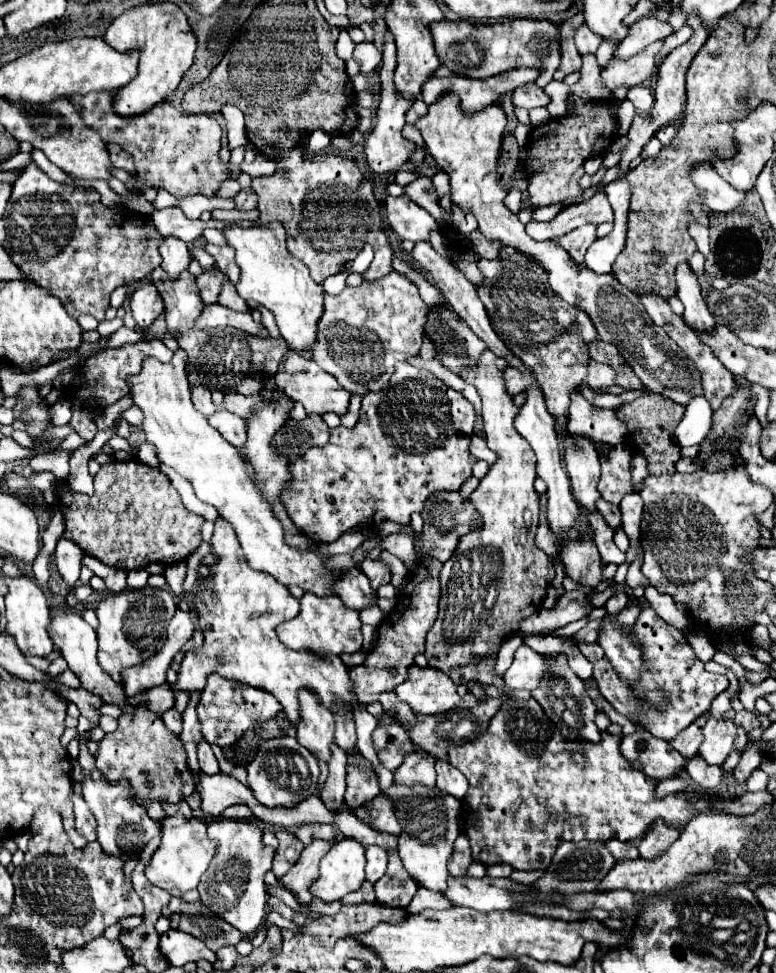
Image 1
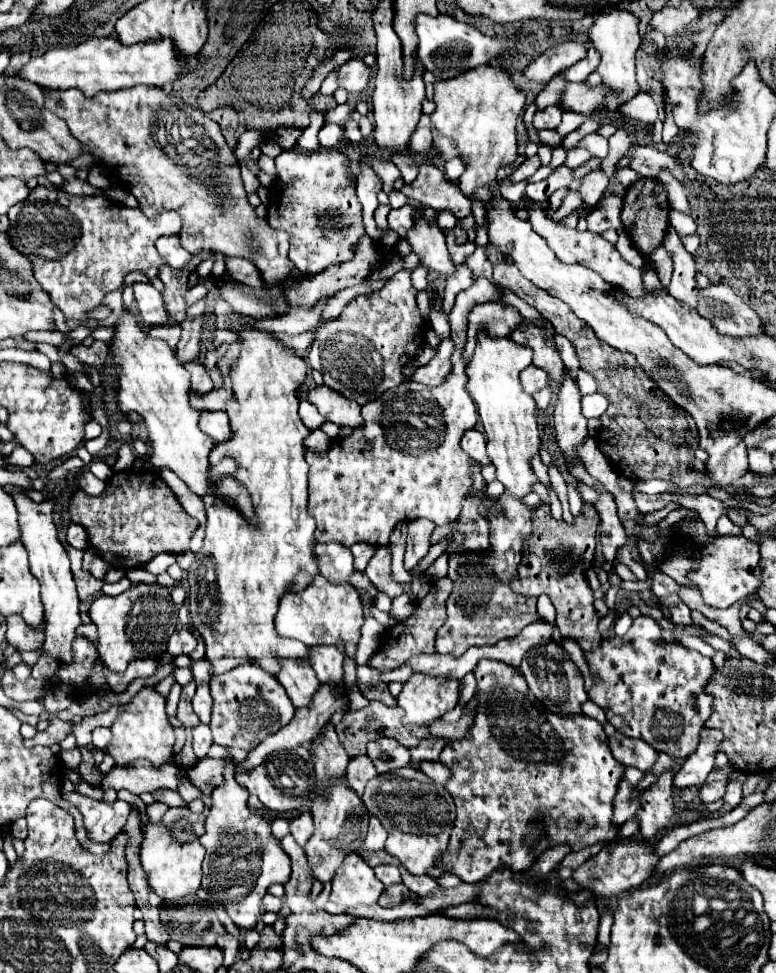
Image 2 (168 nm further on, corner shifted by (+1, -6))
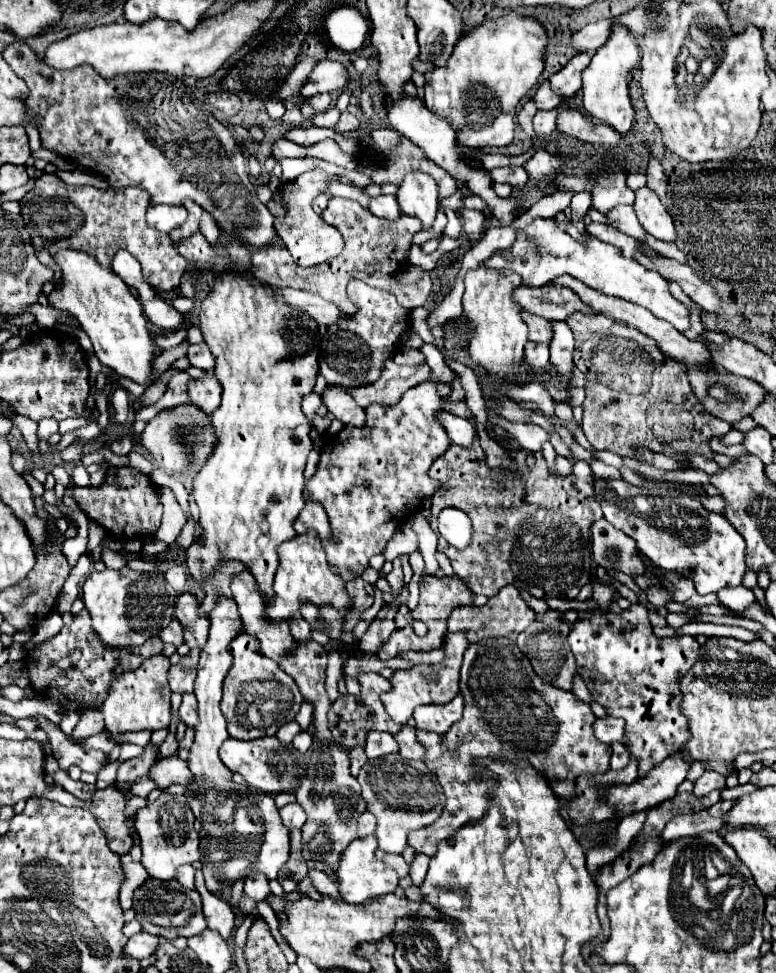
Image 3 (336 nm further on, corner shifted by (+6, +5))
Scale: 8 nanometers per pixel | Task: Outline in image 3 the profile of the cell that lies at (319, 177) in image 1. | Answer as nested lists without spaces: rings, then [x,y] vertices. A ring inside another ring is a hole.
[[[316,168],[316,170],[310,170],[302,176],[298,176],[296,180],[292,182],[286,182],[282,184],[280,192],[274,194],[276,198],[280,198],[282,202],[288,204],[288,212],[284,218],[274,218],[274,228],[276,228],[276,234],[282,238],[284,246],[290,250],[292,258],[296,260],[296,264],[300,266],[316,266],[320,262],[326,262],[330,258],[336,258],[340,254],[340,250],[344,248],[344,242],[342,242],[342,236],[340,232],[326,224],[322,220],[322,216],[318,216],[314,210],[312,210],[312,200],[320,194],[320,192],[328,192],[326,188],[326,182],[332,180],[324,170]]]

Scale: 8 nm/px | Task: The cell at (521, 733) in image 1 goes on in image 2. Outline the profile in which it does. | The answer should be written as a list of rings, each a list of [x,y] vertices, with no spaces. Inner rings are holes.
[[[483,659],[473,673],[477,677],[475,695],[479,697],[475,723],[463,741],[445,745],[439,757],[443,765],[453,769],[453,781],[449,781],[447,791],[453,795],[457,819],[449,847],[437,865],[447,867],[465,883],[477,883],[499,867],[511,867],[515,873],[523,873],[543,851],[557,845],[569,845],[577,853],[597,843],[617,841],[619,827],[613,823],[613,799],[625,765],[611,755],[603,727],[585,715],[557,717],[549,713],[529,693],[521,673],[509,665]]]

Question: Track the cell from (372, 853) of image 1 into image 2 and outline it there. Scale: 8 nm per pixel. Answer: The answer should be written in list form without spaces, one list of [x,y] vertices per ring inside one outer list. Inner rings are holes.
[[[377,865],[377,867],[375,867],[375,875],[377,875],[377,879],[379,879],[385,887],[401,881],[401,873],[399,873],[399,869],[393,867],[393,865]]]

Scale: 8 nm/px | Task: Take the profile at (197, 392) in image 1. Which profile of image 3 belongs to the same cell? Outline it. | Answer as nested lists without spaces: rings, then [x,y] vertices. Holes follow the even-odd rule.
[[[204,342],[188,348],[188,360],[192,366],[196,366],[200,370],[214,370],[214,356],[208,350],[208,346],[204,346]]]

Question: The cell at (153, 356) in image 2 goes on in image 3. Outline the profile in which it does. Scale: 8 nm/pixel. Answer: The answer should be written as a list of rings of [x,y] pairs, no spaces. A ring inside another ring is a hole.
[[[58,250],[52,258],[62,272],[62,286],[48,294],[48,306],[66,310],[78,318],[104,366],[148,386],[146,378],[150,376],[152,360],[156,358],[156,344],[146,328],[142,306],[130,294],[130,288],[110,268],[100,266],[96,258],[84,250]]]

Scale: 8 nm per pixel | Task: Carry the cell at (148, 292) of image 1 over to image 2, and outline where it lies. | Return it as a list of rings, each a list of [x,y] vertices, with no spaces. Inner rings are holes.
[[[135,283],[135,301],[137,301],[137,313],[139,321],[143,325],[165,325],[169,323],[169,317],[163,307],[163,299],[159,291],[149,283]]]

